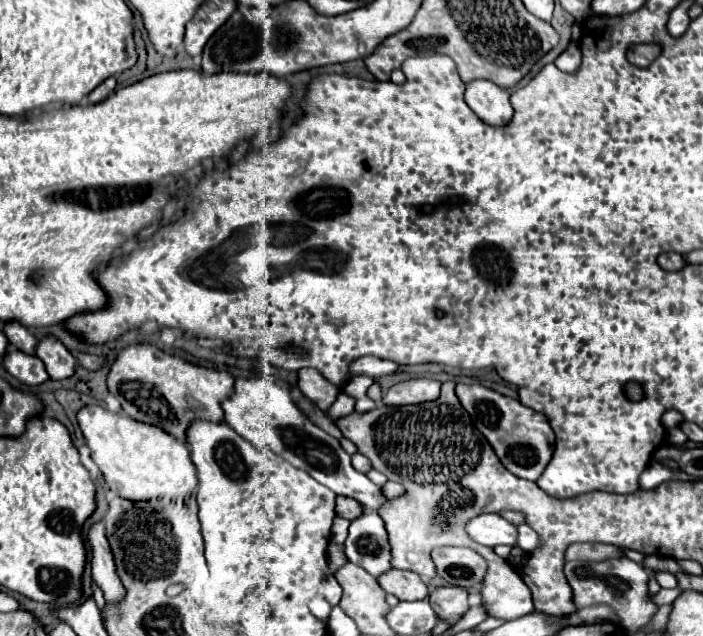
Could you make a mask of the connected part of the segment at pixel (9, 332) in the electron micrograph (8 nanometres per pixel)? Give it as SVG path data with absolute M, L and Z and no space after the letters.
M12 320L12 322L4 322L2 330L4 330L8 342L10 342L14 348L18 348L18 350L22 350L22 352L28 352L28 354L34 354L36 338L28 332L26 326L22 326L20 322L14 322L14 320Z

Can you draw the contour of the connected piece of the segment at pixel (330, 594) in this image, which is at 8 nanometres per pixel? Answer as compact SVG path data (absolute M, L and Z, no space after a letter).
M330 574L330 576L326 576L326 580L322 582L322 588L320 588L320 592L322 592L322 596L332 604L332 606L336 606L338 602L340 602L340 596L342 596L342 588L340 588L340 584L338 584L338 580Z

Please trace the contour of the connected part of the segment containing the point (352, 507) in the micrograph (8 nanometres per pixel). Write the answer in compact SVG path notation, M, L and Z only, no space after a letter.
M338 496L338 498L336 498L336 514L338 514L340 518L354 520L354 518L358 518L362 512L364 512L364 508L362 508L360 502L356 502L356 500L352 500L352 498L346 498L346 496Z

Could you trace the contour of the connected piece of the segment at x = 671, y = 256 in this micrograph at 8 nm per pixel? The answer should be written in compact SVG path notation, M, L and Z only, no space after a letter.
M664 252L658 256L658 264L664 268L664 270L680 270L684 266L684 260L678 252Z

